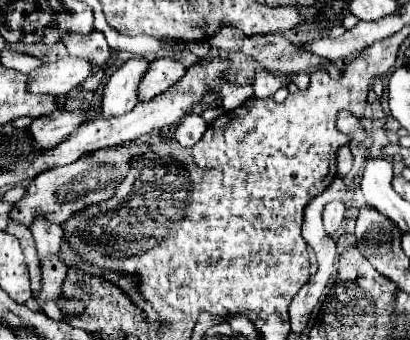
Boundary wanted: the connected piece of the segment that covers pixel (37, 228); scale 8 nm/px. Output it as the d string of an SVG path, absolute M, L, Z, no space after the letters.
M37 216L31 224L31 234L37 244L37 256L49 256L53 252L59 252L63 228L61 224L51 224L45 216Z

